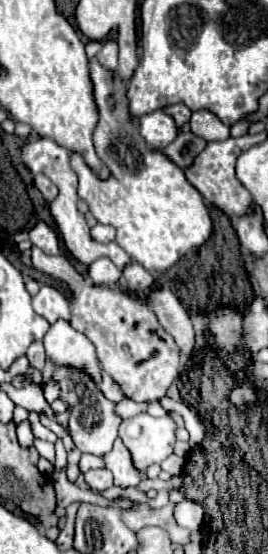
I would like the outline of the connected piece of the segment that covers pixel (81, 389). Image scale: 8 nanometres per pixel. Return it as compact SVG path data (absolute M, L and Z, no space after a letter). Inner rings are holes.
M57 368L53 378L61 386L63 400L73 406L73 412L69 416L69 428L71 428L71 438L75 442L75 448L81 452L89 452L95 456L103 456L111 450L115 438L117 438L117 428L121 424L121 418L113 414L113 402L105 400L99 388L93 384L89 376L85 376L79 370L73 368Z

